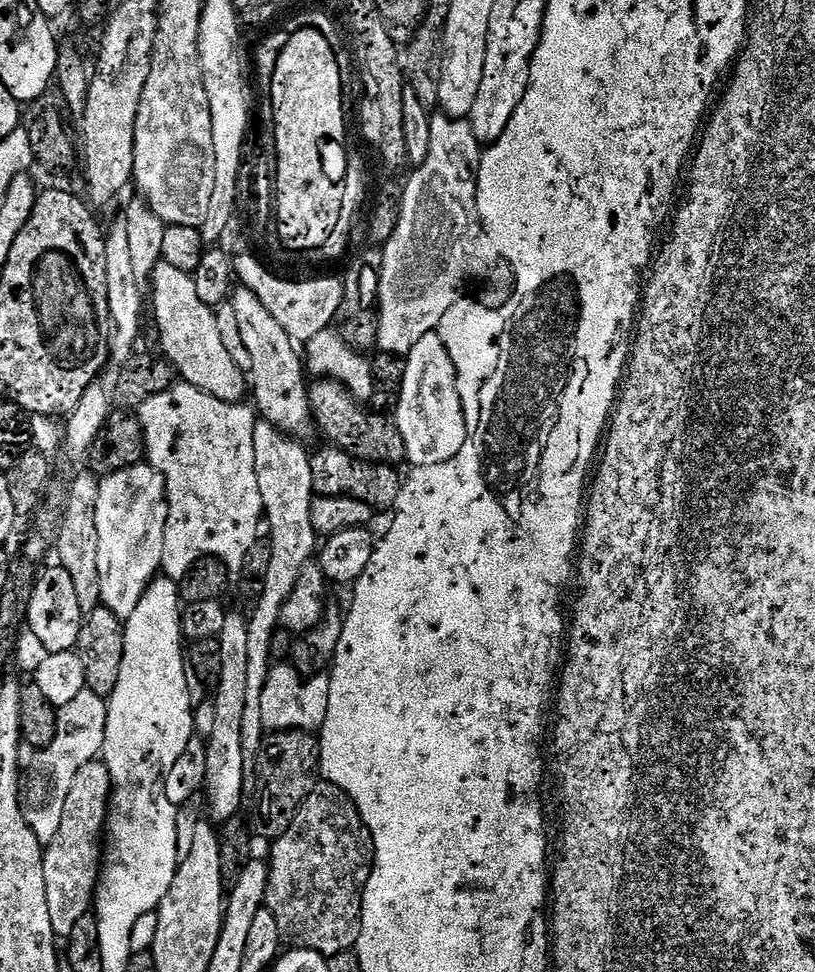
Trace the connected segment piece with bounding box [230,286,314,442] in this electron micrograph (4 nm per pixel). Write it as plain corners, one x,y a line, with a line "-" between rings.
236,286
233,287
231,291
231,297
230,297
230,307
232,306
232,312
234,315
236,315
236,324
240,330
240,340
239,343
242,345
242,347
249,352
250,359
253,362
253,368
250,373
250,392
252,395
252,392
254,395
256,395
256,404
255,407
258,409
260,407
260,412
265,421
269,424
273,424
274,427
280,429
281,432
301,441
307,441
306,438
308,435
311,434
311,432
314,432
314,421
312,418
312,407
310,406
310,398
308,397
308,389
310,387
309,381
304,381
304,376
306,377
306,364
305,361
302,359
301,353
300,356
298,353
296,353
297,345
294,343
293,339
288,336
286,330
283,329
282,326
279,325
278,319
274,318
273,314
270,314
269,310
266,310
266,307
258,300
258,298
254,295
254,293
251,292
248,288
245,288
243,286

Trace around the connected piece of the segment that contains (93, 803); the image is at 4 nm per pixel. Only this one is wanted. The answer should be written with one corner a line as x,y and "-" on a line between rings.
86,762
82,767
75,769
76,781
68,792
68,811
62,815
62,826
59,831
64,837
53,839
50,847
44,853
44,875
42,883
46,886
46,902
50,906
50,926
54,926
57,938
69,938
74,934
75,926
83,916
93,911
96,899
96,886
100,883
102,871
102,844
94,837
105,831
108,822
108,805
112,795
112,780
108,776
108,767
103,762

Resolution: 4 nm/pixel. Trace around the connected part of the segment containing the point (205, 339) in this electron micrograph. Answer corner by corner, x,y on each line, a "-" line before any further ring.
163,262
157,263
151,273
152,300
150,296
150,312
156,315
156,328
160,331
160,344
164,347
163,355
169,364
176,369
179,379
183,383
194,386
206,394
231,404
243,401
246,396
246,374
234,362
232,348
224,341
220,333
220,324
216,321
217,313
202,302
196,289
196,280
182,270
174,270
174,266

